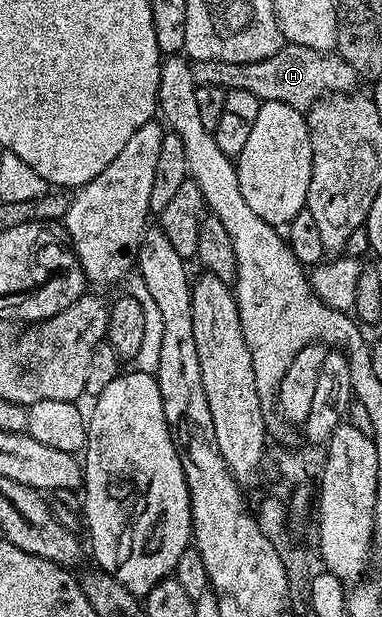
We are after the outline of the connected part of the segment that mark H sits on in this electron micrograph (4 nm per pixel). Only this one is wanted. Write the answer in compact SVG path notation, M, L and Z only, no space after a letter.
M283 45L272 56L255 62L232 64L228 60L200 60L191 65L194 81L200 86L218 86L220 89L252 92L258 101L279 102L292 108L308 112L317 102L331 94L345 94L353 91L358 75L336 52L323 52L303 46Z

